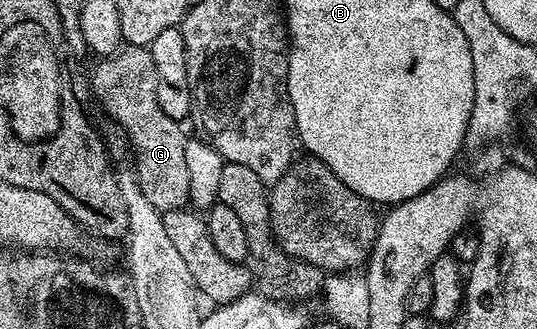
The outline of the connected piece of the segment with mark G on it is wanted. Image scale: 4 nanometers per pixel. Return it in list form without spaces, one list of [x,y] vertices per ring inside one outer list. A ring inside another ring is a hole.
[[[121,46],[112,55],[103,56],[92,71],[92,91],[108,110],[108,115],[124,127],[136,154],[134,176],[146,200],[157,211],[178,211],[190,203],[190,172],[186,170],[188,139],[175,118],[166,117],[156,92],[154,57],[148,47]]]

